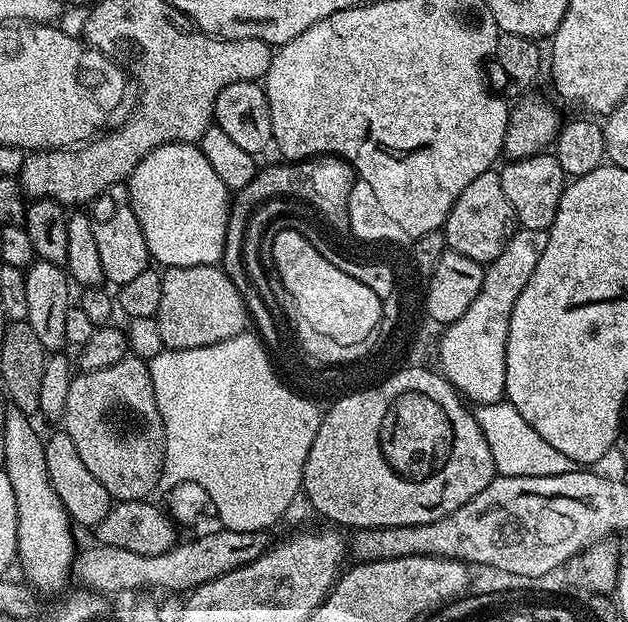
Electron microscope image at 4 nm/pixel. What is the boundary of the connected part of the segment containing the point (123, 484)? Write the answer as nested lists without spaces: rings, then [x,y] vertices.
[[[130,354],[115,366],[74,375],[71,390],[67,390],[67,406],[63,417],[63,431],[71,434],[71,442],[79,449],[87,470],[107,486],[114,501],[143,500],[152,497],[157,484],[162,483],[161,471],[165,461],[165,427],[155,402],[155,386],[151,382],[149,365]]]

